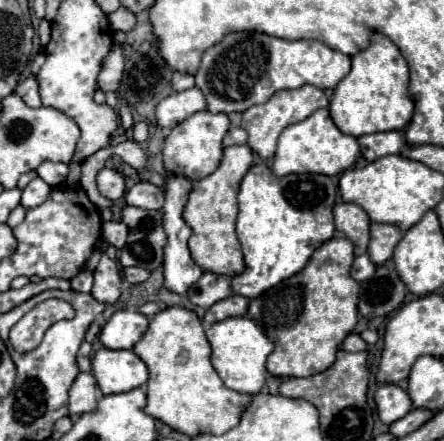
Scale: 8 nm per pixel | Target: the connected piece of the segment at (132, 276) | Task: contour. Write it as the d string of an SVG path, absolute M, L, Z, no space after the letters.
M140 267L124 269L124 279L128 283L144 283L148 277L150 277L150 271L146 271L146 269L140 269Z

